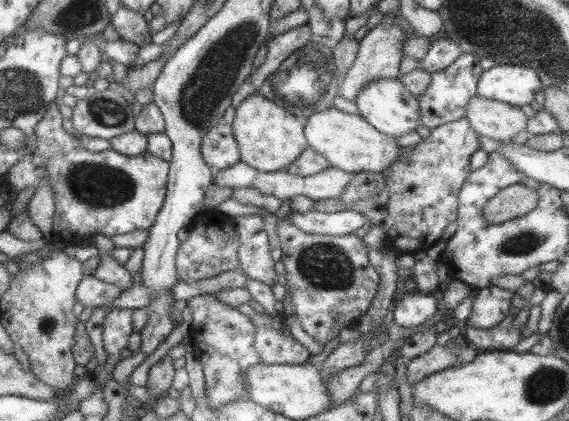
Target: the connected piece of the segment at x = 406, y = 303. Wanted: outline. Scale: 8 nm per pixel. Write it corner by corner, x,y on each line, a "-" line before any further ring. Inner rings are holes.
417,289
403,293
395,304
393,322
399,327
412,329
414,333
421,329
421,323
429,321
437,311
436,298
430,294
419,293

